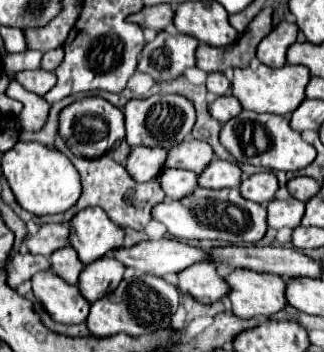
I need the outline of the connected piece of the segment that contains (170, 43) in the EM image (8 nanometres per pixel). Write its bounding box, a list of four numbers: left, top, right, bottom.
[139,31,199,81]

